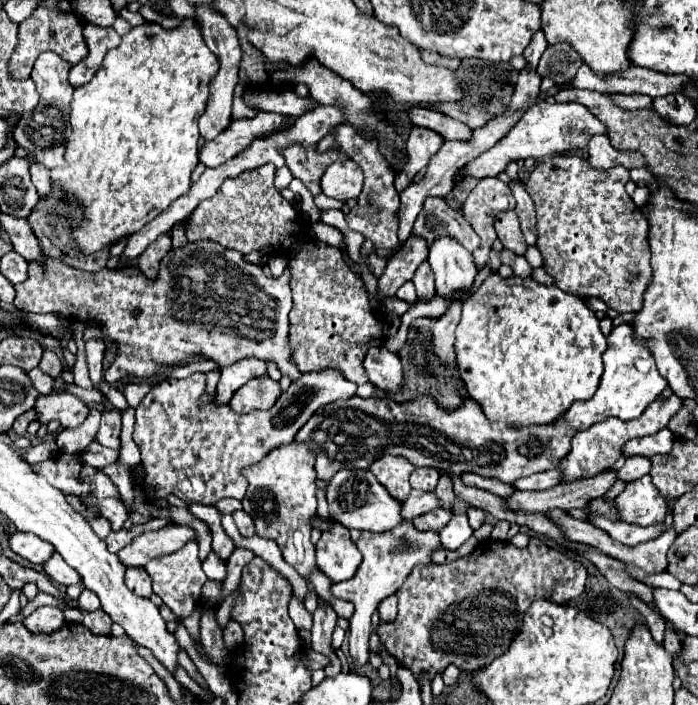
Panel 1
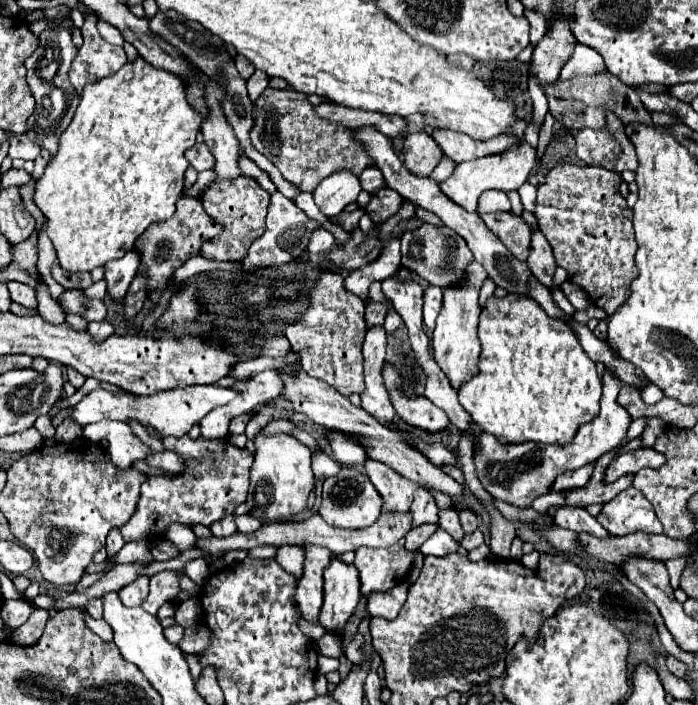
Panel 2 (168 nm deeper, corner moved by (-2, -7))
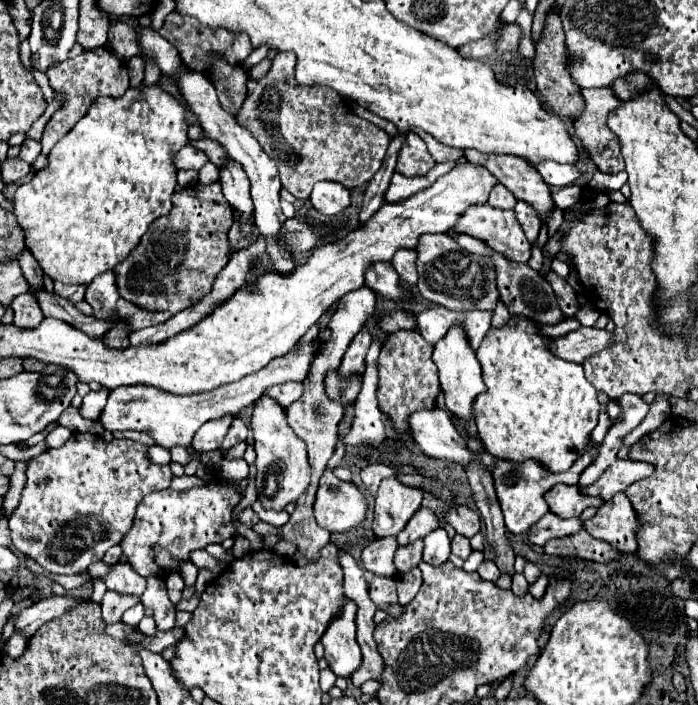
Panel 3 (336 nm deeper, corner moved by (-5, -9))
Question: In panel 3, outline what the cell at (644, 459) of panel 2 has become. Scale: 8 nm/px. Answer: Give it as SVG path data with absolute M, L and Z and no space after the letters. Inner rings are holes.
M617 460L611 464L593 484L587 488L579 486L583 494L599 496L601 500L611 500L617 492L623 492L627 486L631 486L637 480L643 480L655 472L655 466L647 462L633 462L633 460Z

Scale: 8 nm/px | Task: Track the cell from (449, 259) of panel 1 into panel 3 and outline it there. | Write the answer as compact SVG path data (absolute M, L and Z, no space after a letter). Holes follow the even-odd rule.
M453 326L445 338L441 338L435 344L433 350L433 362L439 368L439 380L441 380L441 388L445 394L445 406L447 412L451 416L455 416L457 420L463 420L463 424L467 424L467 432L477 434L475 428L475 418L473 418L473 402L475 396L479 396L483 392L483 378L481 378L481 366L475 358L475 352L471 350L465 332L459 326Z

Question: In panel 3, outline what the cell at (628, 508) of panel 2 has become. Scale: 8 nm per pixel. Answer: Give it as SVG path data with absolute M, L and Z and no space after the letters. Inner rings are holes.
M623 492L597 508L597 514L585 520L583 528L597 540L605 540L619 554L631 554L637 550L635 530L637 514Z

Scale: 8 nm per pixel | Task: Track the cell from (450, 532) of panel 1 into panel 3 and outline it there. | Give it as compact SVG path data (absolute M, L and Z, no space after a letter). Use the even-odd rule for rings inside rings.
M437 528L433 532L429 532L423 538L423 562L431 564L431 566L439 566L443 562L447 562L449 554L451 554L451 542L449 536L445 532L445 528Z

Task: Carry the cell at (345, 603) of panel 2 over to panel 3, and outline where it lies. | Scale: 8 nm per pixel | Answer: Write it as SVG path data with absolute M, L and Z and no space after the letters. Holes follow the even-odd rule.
M347 600L341 616L329 624L321 638L329 668L343 678L349 678L361 664L361 650L355 640L355 612L357 606Z

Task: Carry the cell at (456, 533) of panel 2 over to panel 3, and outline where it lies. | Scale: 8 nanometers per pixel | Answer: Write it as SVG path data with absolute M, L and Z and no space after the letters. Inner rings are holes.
M455 534L453 542L451 542L451 550L453 550L453 554L455 554L455 556L459 556L461 560L467 560L467 558L469 558L469 554L471 554L471 544L469 544L469 538Z

